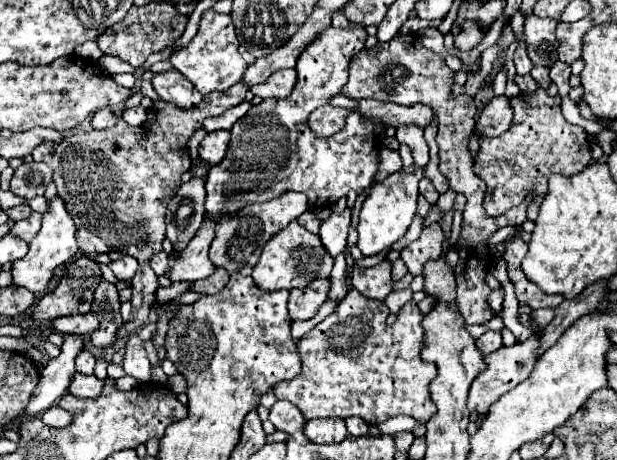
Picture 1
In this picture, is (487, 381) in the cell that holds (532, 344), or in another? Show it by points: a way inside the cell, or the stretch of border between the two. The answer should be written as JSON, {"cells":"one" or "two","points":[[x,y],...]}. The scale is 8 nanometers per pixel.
{"cells":"one","points":[[490,375]]}

